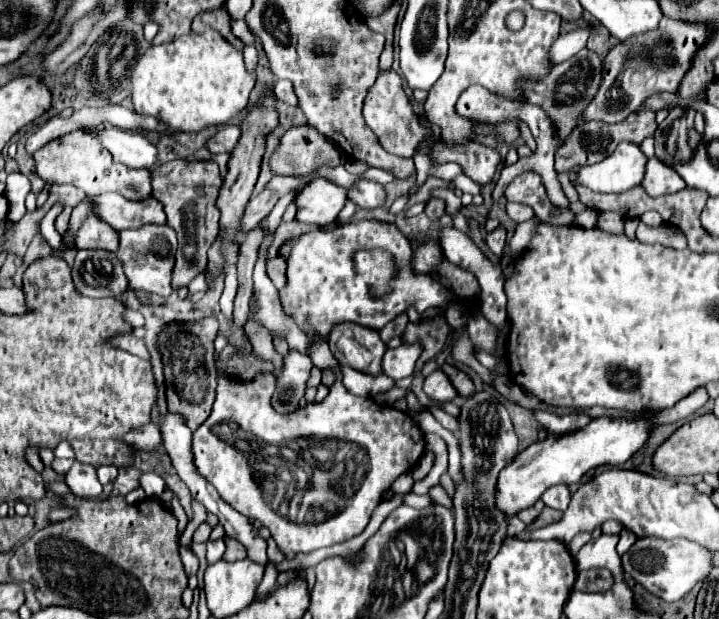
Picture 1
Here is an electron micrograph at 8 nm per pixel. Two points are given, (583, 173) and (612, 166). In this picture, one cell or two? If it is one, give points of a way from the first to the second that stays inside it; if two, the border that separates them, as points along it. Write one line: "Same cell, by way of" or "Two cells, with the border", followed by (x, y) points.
Same cell, by way of (597, 171)

